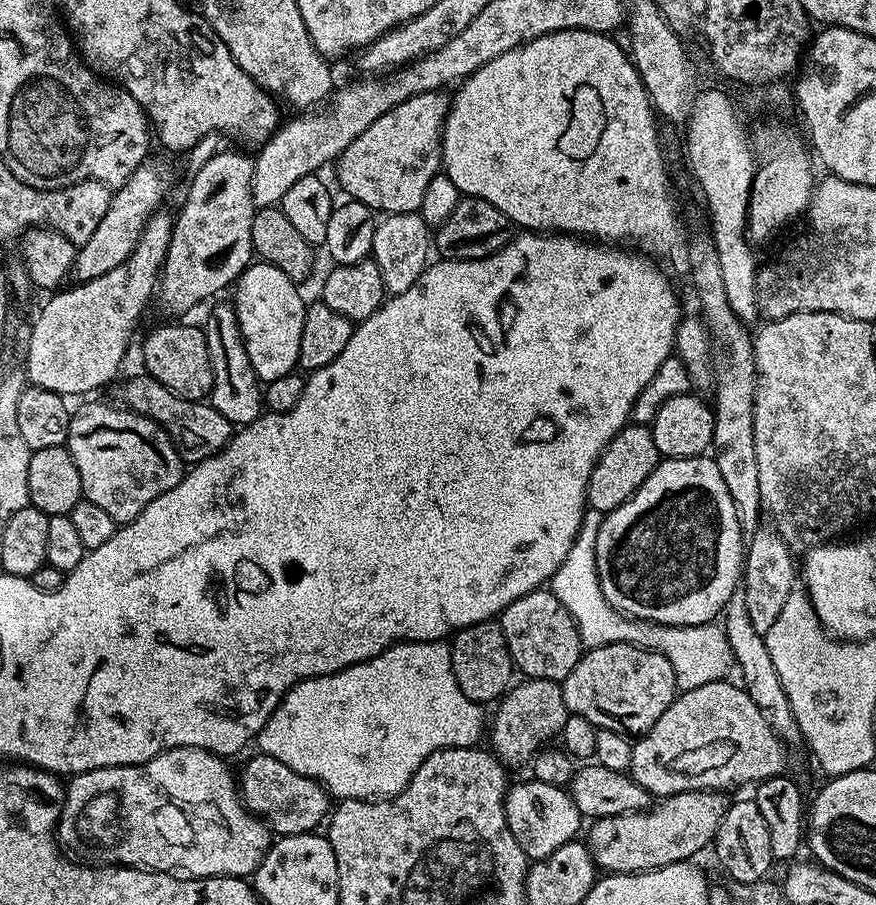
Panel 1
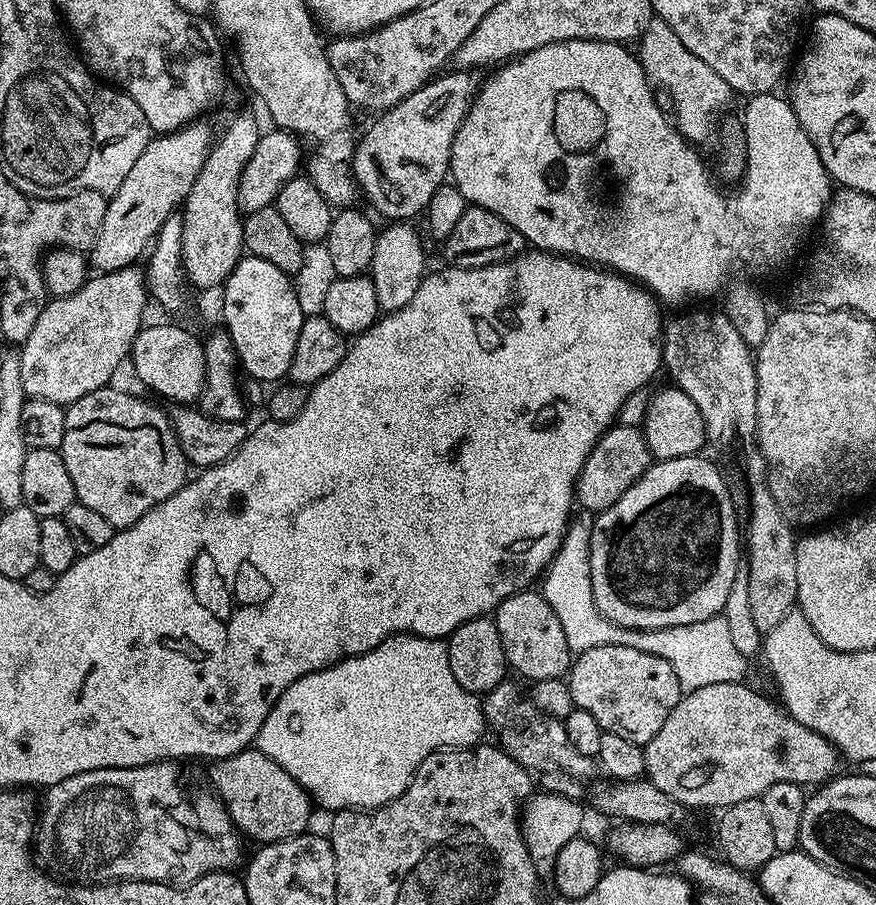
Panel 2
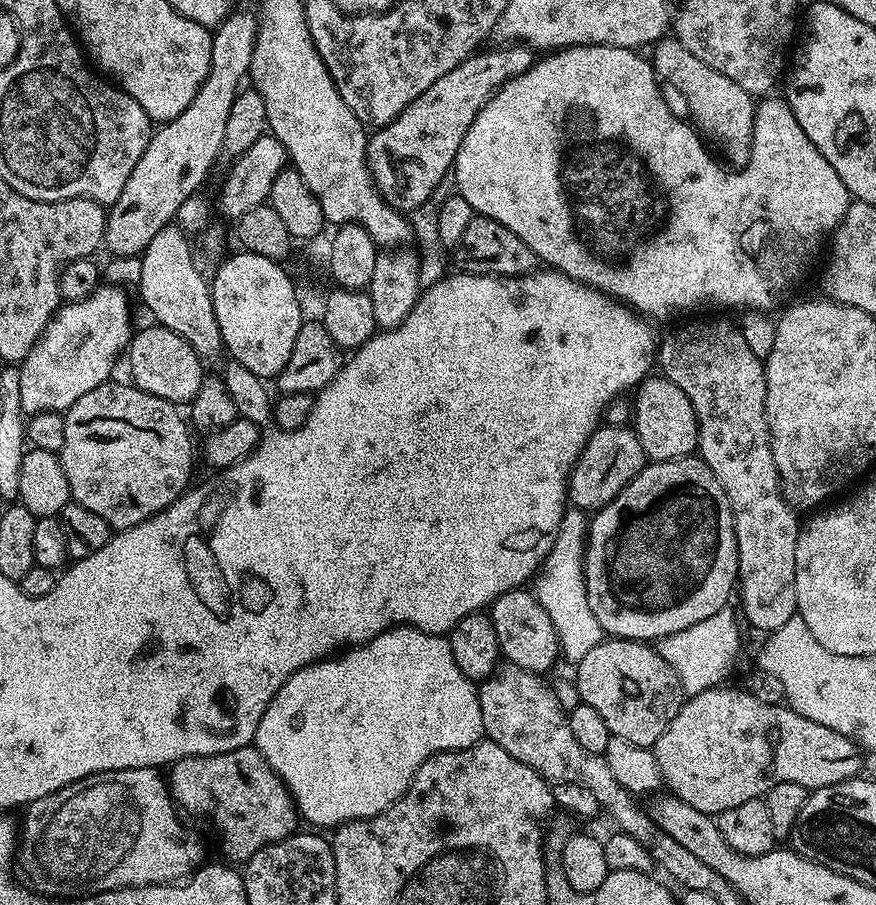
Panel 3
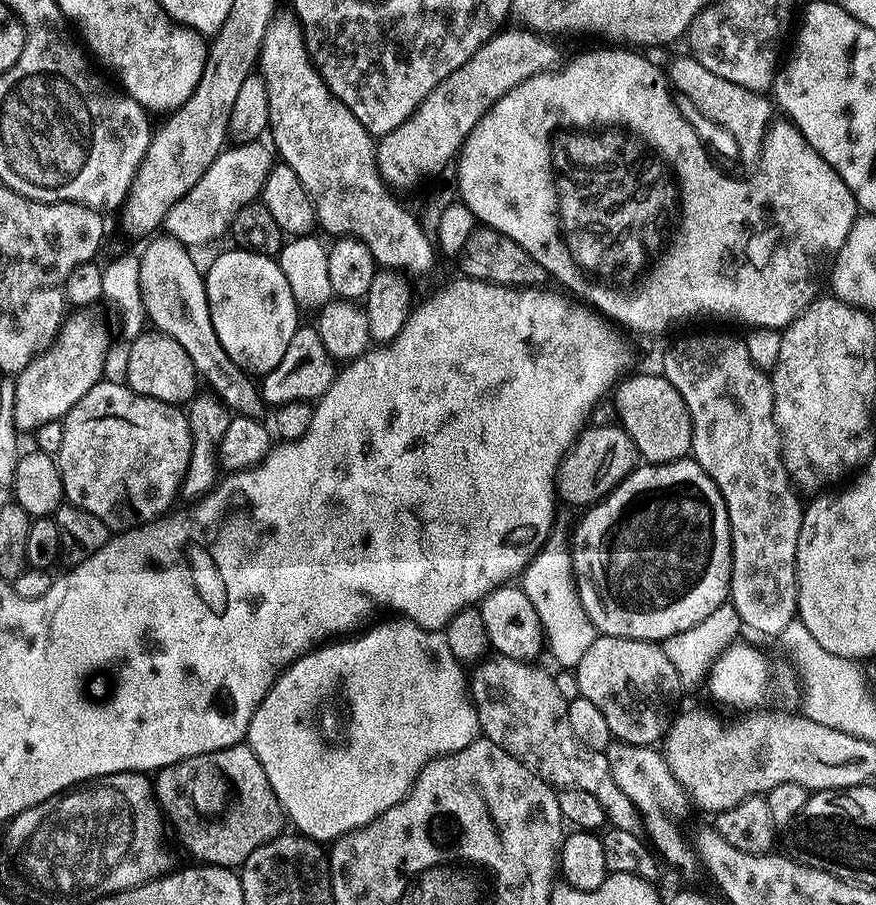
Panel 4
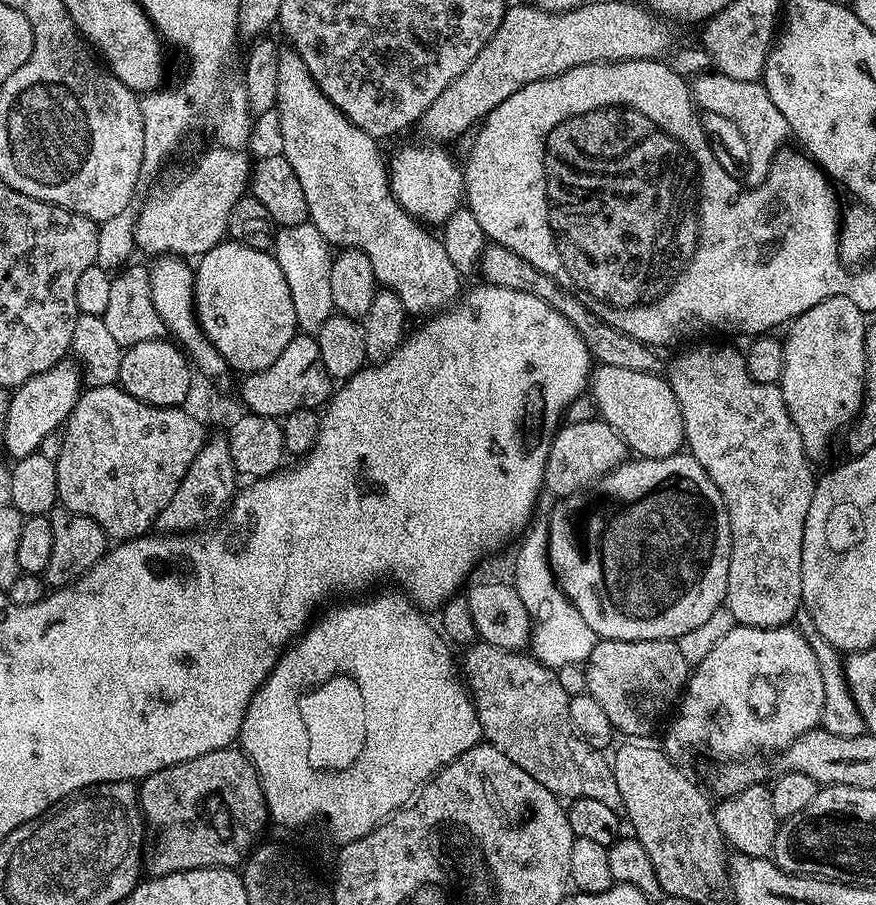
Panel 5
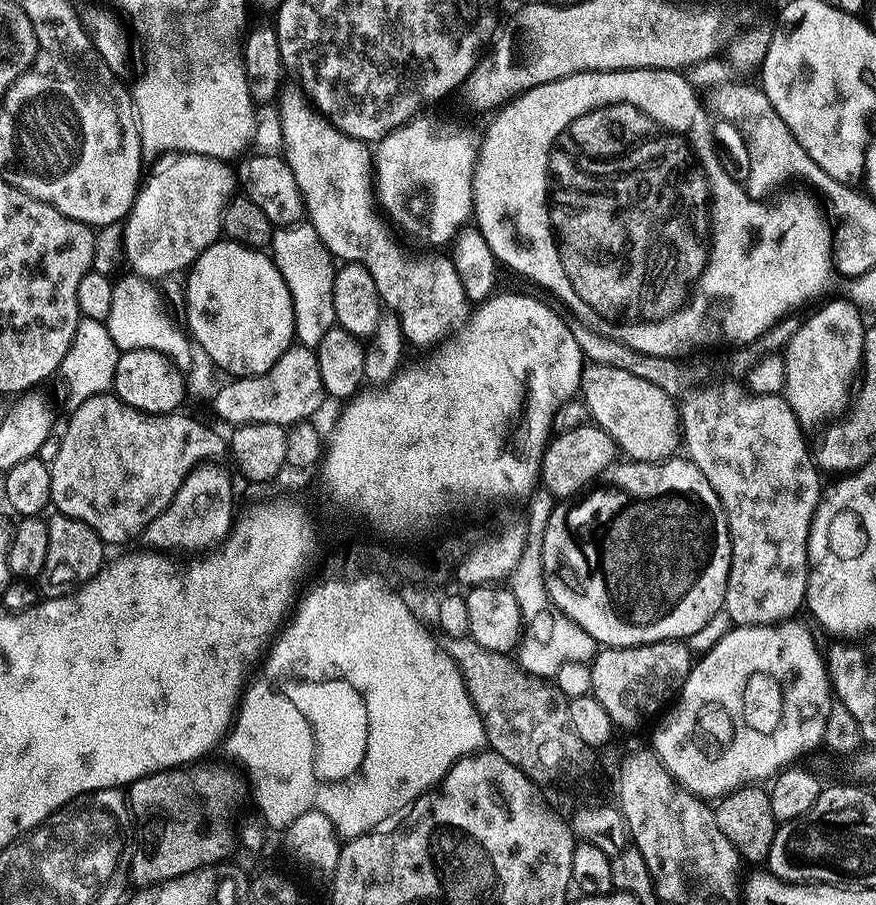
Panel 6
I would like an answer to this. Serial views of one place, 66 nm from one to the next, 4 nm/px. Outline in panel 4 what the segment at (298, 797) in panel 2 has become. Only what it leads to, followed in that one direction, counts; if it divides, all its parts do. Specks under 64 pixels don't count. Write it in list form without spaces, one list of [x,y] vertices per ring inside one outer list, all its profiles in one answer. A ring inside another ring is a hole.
[[[244,742],[159,769],[154,776],[154,797],[177,842],[196,859],[193,861],[204,866],[239,869],[254,850],[281,835],[282,826],[286,824],[284,812],[266,778],[266,770],[262,770],[256,751]]]

